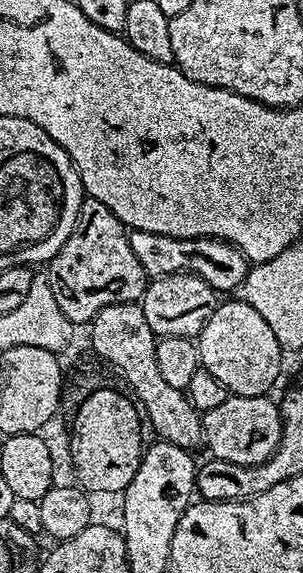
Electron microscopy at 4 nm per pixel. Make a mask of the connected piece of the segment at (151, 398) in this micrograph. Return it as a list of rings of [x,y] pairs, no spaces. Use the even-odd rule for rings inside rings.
[[[139,302],[106,305],[92,318],[93,339],[91,350],[96,351],[97,360],[105,364],[116,363],[132,380],[133,387],[140,391],[144,399],[143,407],[151,411],[148,423],[157,431],[159,438],[166,443],[173,443],[182,449],[195,452],[196,446],[204,443],[204,420],[201,412],[188,400],[187,394],[162,378],[158,370],[156,356],[157,335],[146,325],[146,317],[142,313]]]

